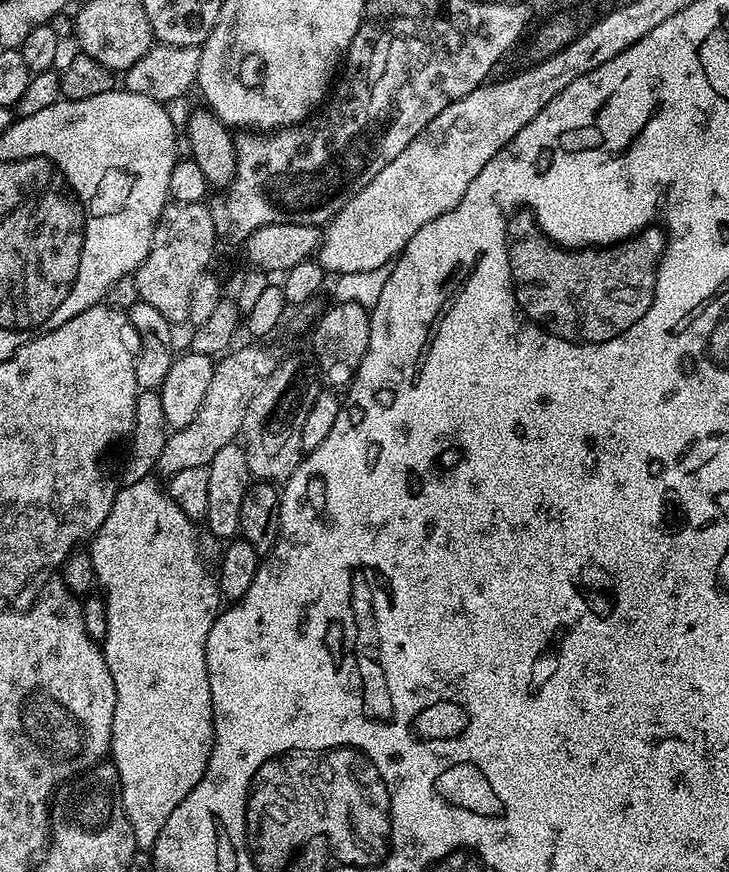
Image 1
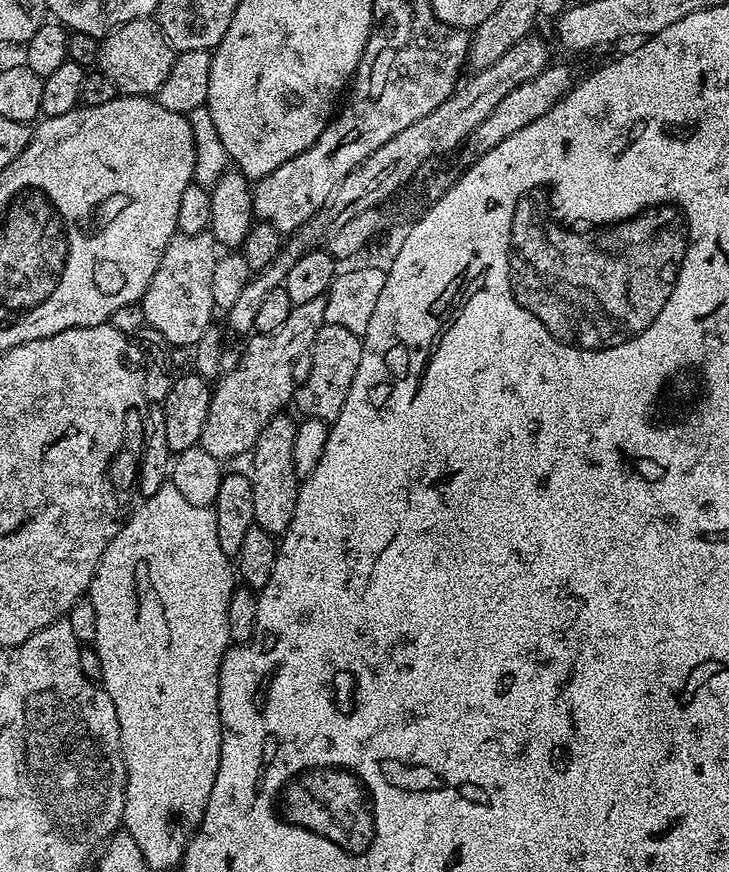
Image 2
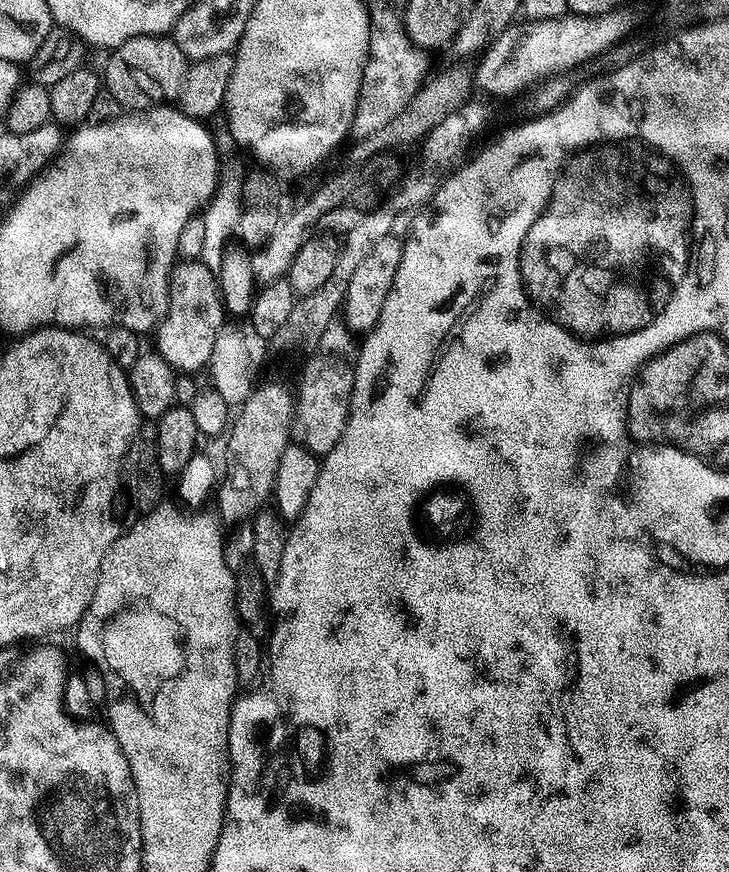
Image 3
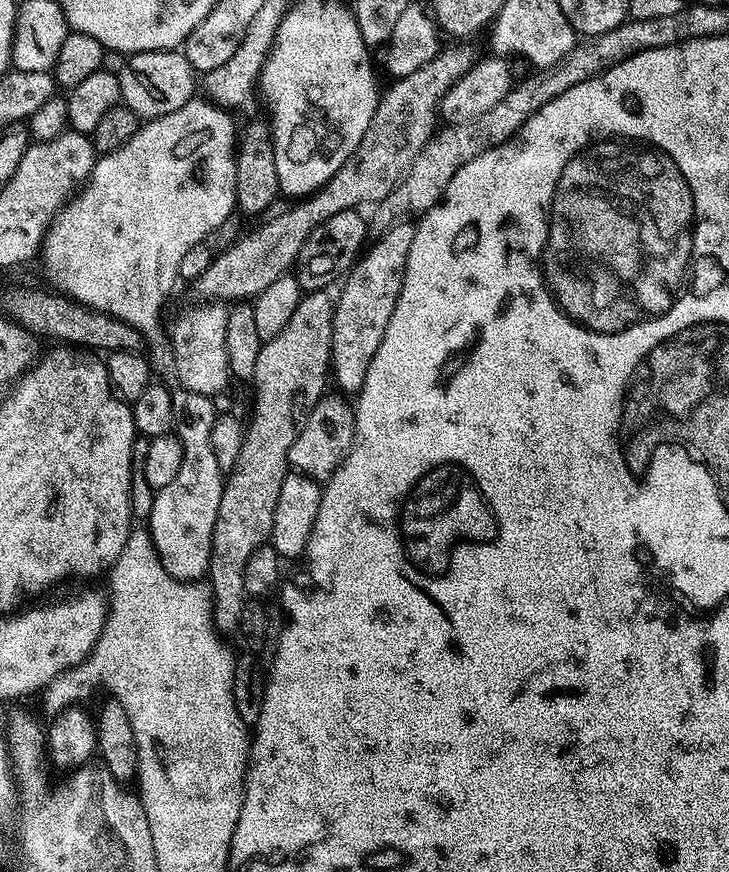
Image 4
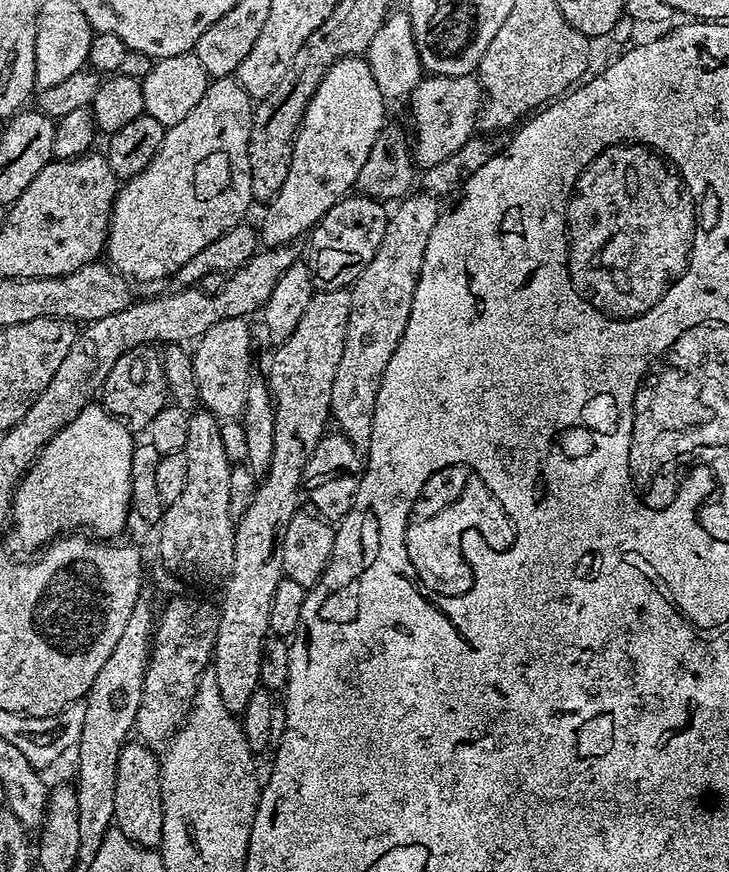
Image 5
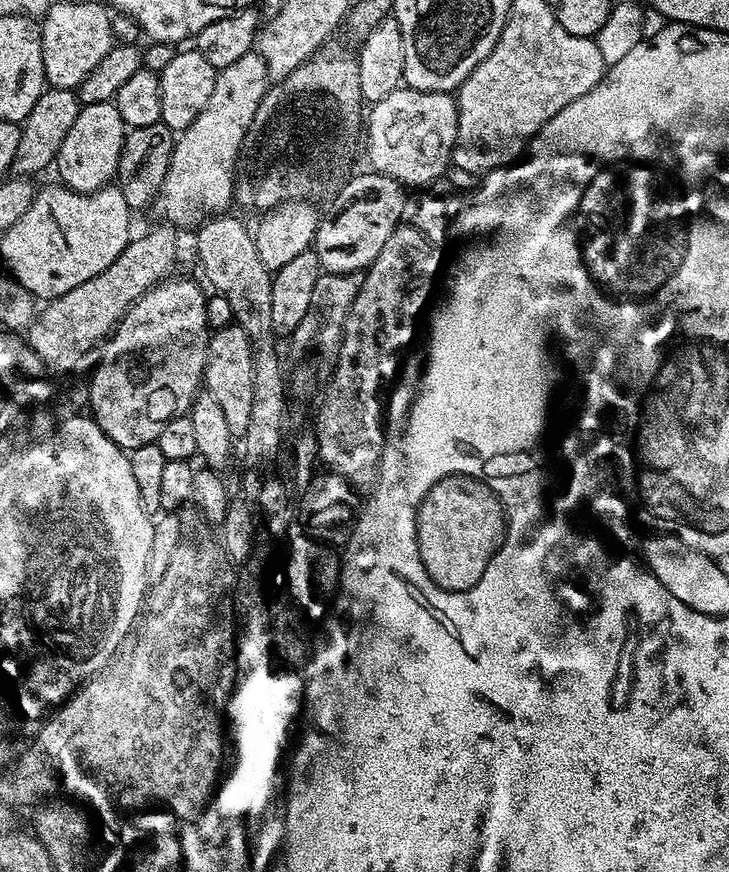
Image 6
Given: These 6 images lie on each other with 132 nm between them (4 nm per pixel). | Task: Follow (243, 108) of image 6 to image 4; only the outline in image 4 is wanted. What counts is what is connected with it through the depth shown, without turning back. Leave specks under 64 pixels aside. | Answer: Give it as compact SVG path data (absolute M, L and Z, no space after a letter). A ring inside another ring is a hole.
M193 98L190 102L186 102L186 106L182 106L182 110L174 110L170 114L166 114L165 116L157 116L156 119L150 120L144 123L141 123L140 127L137 128L136 133L129 138L129 140L121 146L121 148L116 148L112 152L103 153L97 159L96 165L94 166L94 170L92 171L92 175L88 177L87 180L84 181L82 187L69 199L68 203L61 208L60 212L52 219L52 224L48 227L48 235L44 238L44 243L42 245L42 257L44 256L44 272L48 275L48 280L53 289L57 293L63 294L68 297L68 299L75 301L77 304L82 304L86 308L92 308L95 312L104 312L107 316L113 316L114 318L118 318L122 322L126 322L130 326L134 326L141 334L143 334L144 338L144 348L147 349L146 359L149 364L153 366L159 366L160 363L163 362L163 356L166 356L165 348L171 347L172 338L169 332L169 329L166 327L166 320L164 324L164 303L168 300L168 295L172 292L172 287L175 286L176 282L178 283L179 277L179 266L181 265L182 258L185 257L187 253L194 246L198 246L199 244L205 243L209 238L208 235L211 232L216 232L220 227L223 226L224 223L227 222L228 219L231 218L232 212L235 213L237 211L236 207L236 153L238 151L238 124L236 128L236 124L232 121L233 113L231 111L219 108L216 104L209 102L204 98Z

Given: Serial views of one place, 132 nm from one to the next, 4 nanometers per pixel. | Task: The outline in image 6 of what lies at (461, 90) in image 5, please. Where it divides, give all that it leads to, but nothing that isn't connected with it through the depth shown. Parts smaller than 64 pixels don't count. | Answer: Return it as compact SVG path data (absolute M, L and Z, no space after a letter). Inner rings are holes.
M401 86L367 109L366 130L367 126L371 171L394 178L412 190L431 186L452 164L452 147L458 134L456 98L446 92L423 92Z

